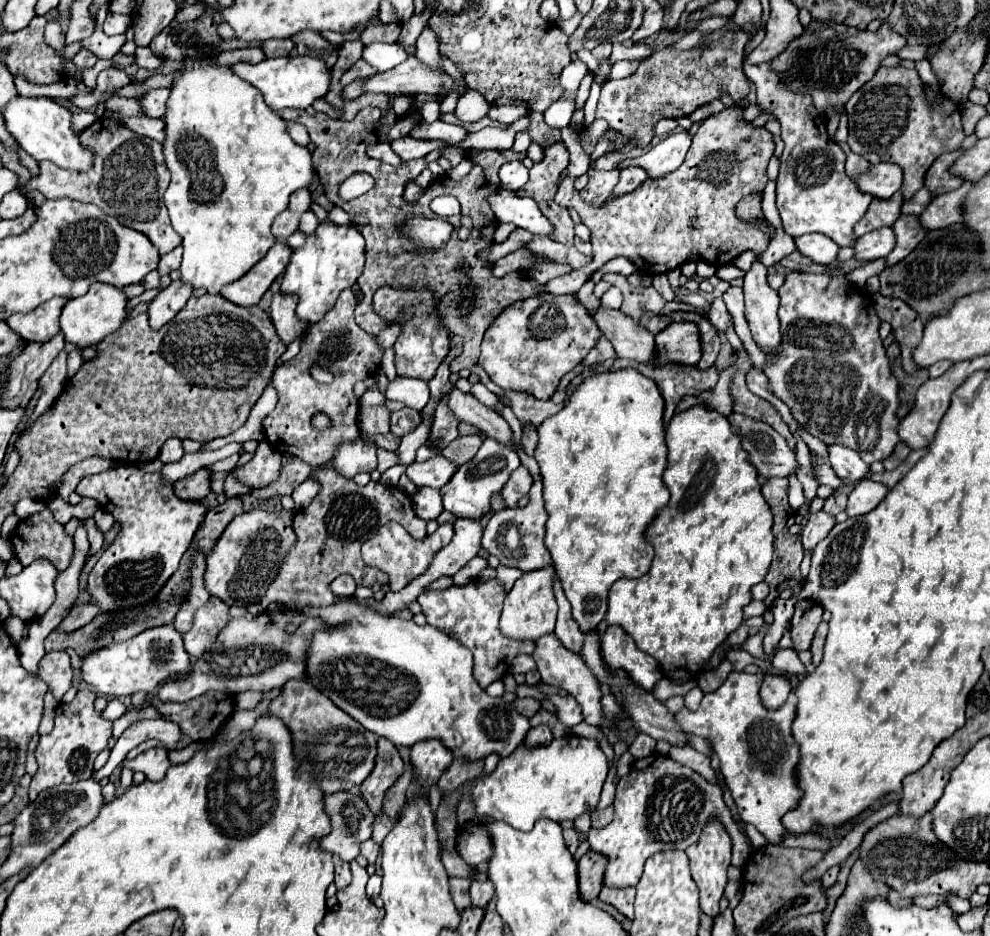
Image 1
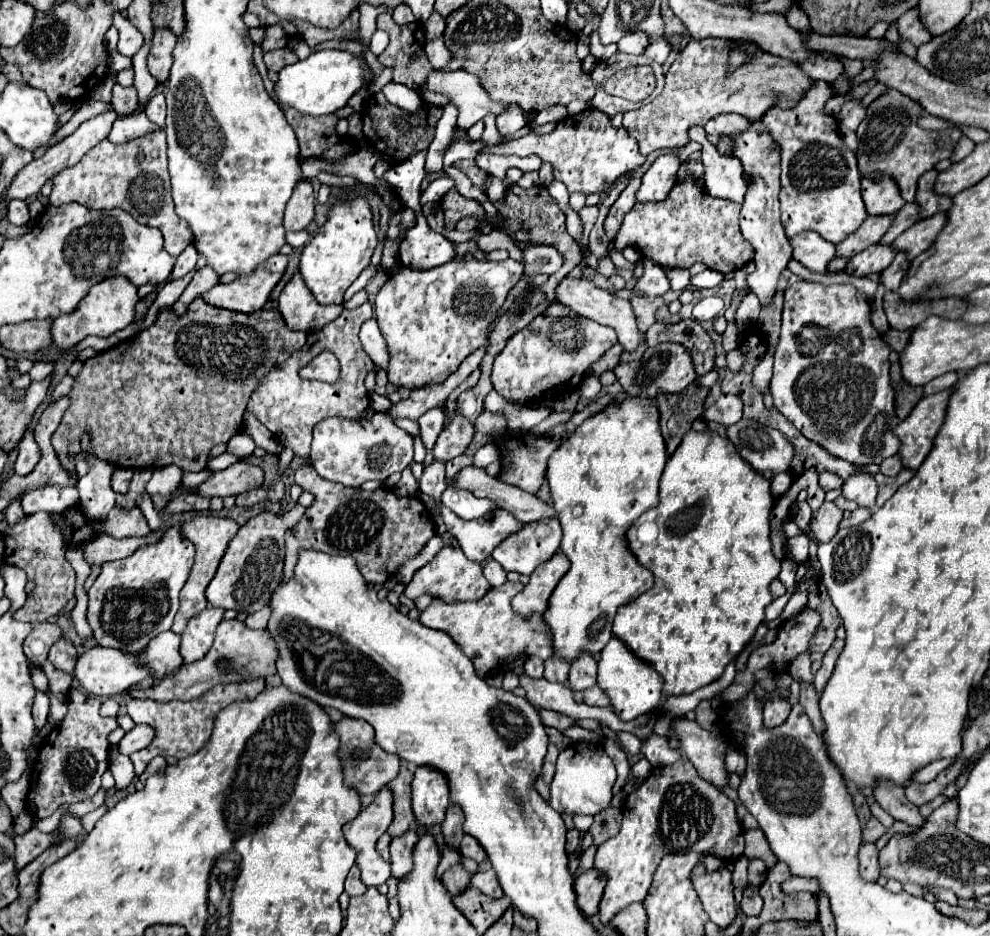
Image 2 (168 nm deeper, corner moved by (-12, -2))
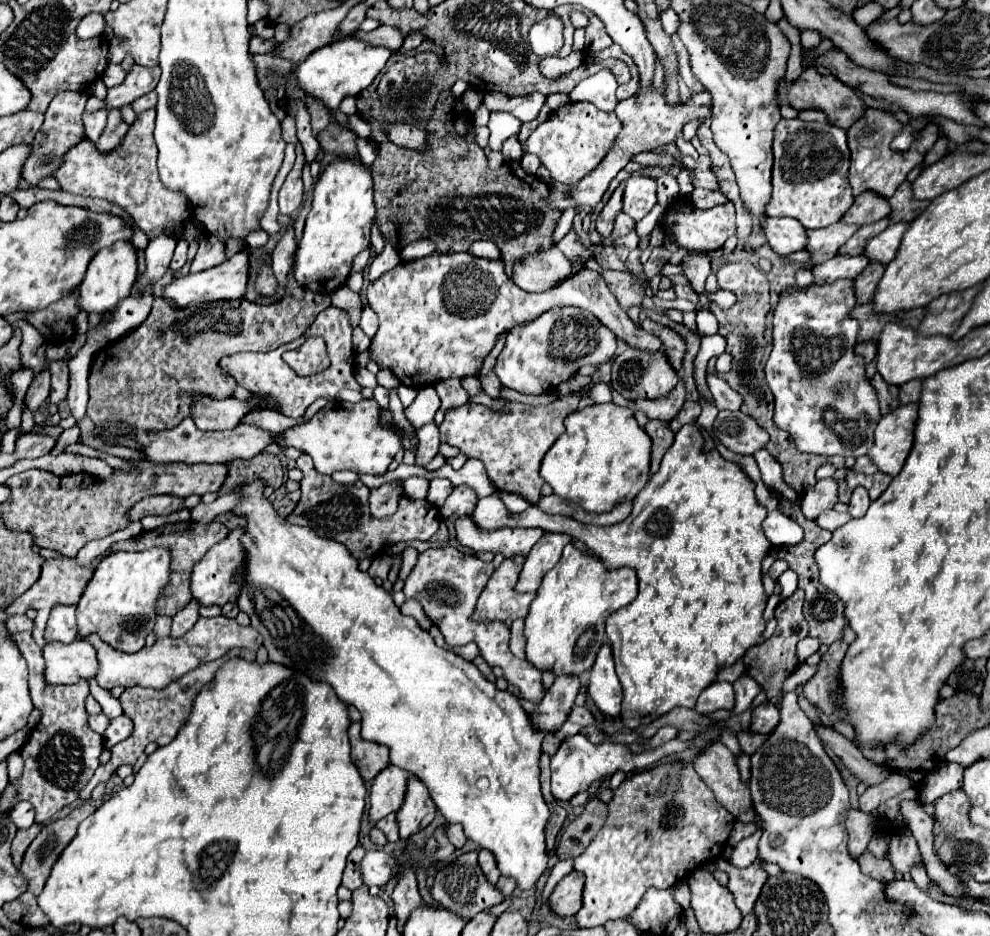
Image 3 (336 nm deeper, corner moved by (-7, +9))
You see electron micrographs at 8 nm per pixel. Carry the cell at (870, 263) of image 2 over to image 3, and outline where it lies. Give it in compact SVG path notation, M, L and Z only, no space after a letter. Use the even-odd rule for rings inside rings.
M837 254L835 258L817 264L813 268L813 276L815 276L815 284L829 284L837 278L855 278L871 260L867 260L867 256L857 254L857 256L849 256L849 254Z

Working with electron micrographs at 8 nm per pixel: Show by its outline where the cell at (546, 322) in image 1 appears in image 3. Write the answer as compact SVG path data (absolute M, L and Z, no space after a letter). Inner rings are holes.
M551 310L531 320L523 328L509 332L505 348L501 350L495 374L501 384L523 394L543 394L559 382L569 380L585 364L609 362L615 354L615 334L603 326L593 314L581 310ZM555 326L561 326L555 330Z

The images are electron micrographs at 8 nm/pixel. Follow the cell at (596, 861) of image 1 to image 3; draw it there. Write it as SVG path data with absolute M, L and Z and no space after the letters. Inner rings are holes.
M573 870L555 886L549 898L549 906L559 916L573 916L583 906L581 898L583 898L583 874Z

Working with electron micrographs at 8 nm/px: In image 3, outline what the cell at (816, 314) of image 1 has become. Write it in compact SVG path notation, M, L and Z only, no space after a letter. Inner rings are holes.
M835 280L835 284L811 284L807 288L791 286L791 288L785 288L779 296L779 304L775 308L775 318L773 318L773 350L771 350L771 356L765 364L765 378L767 378L767 386L771 388L773 398L775 398L775 424L779 428L787 430L795 438L797 448L801 452L843 456L843 458L859 458L859 456L865 456L871 450L873 432L875 432L877 422L881 420L881 412L879 412L879 398L875 396L875 388L871 388L871 382L865 376L863 356L859 356L855 352L857 332L859 332L859 322L855 318L851 318L851 310L855 308L855 304L857 304L857 296L855 296L855 282L853 280Z

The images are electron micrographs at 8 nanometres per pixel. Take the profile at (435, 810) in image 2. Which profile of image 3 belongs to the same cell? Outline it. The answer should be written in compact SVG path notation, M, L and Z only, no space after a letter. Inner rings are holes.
M411 774L407 778L407 792L405 792L403 806L397 810L401 840L407 840L409 836L417 834L421 828L425 828L435 818L435 812L437 808L427 788L417 776Z

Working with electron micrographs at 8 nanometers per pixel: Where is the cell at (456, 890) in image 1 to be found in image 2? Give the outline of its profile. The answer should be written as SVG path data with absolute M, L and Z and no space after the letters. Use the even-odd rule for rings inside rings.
M454 865L448 871L444 871L444 875L440 877L440 881L442 881L442 885L446 887L446 891L450 895L458 895L464 889L464 885L470 883L470 877L472 875L462 865Z

